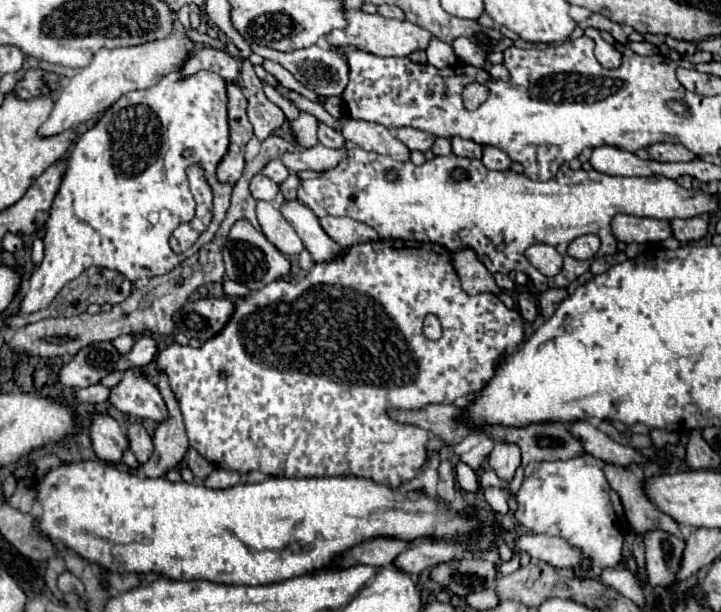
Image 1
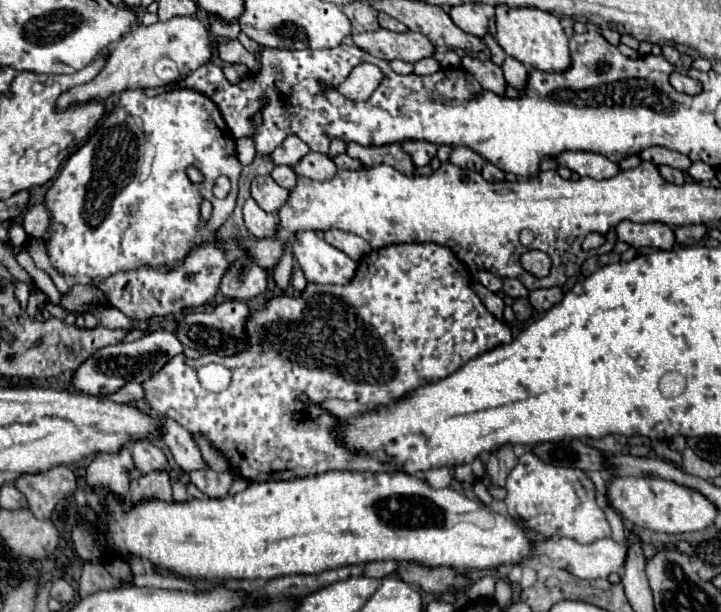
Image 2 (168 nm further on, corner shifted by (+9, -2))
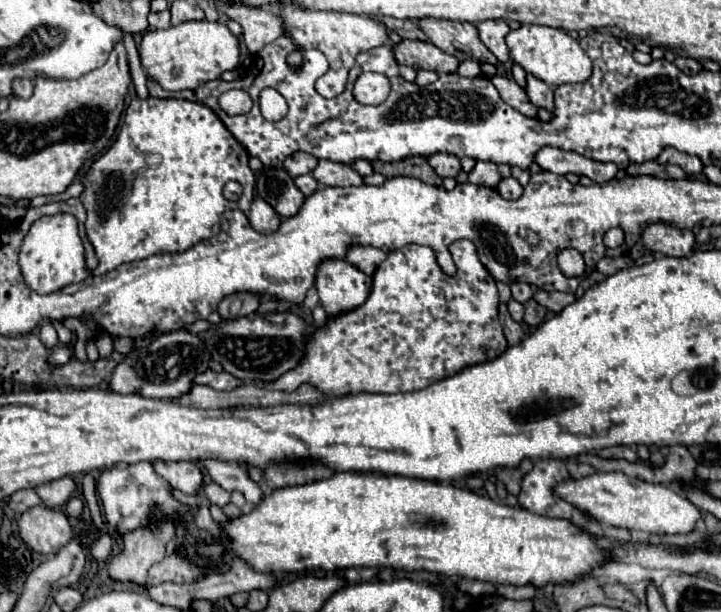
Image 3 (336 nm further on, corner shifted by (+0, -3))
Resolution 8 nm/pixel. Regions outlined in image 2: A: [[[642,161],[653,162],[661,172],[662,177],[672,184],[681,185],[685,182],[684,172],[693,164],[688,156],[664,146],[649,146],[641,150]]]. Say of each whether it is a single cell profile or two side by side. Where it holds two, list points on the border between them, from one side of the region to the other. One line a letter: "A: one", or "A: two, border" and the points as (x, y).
A: two, border (658, 168), (665, 164), (684, 171)

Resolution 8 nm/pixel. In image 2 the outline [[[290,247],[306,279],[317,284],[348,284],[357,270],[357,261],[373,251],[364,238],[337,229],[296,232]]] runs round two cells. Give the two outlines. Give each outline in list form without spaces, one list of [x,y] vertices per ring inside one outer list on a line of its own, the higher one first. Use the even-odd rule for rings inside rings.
[[[330,229],[320,233],[328,244],[338,248],[338,250],[347,254],[349,258],[352,258],[352,260],[362,261],[365,255],[373,251],[373,248],[370,247],[370,244],[364,238],[357,236],[357,234],[352,234],[352,232]]]
[[[319,231],[296,232],[290,243],[306,279],[317,284],[348,284],[357,270],[357,261],[328,244]]]

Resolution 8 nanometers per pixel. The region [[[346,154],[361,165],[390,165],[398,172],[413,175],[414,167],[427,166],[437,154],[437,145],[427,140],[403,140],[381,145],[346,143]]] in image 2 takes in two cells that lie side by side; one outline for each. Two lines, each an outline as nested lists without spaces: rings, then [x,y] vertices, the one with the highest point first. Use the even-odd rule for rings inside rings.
[[[403,140],[399,144],[404,152],[408,153],[416,167],[427,166],[437,154],[437,145],[427,140]]]
[[[350,141],[346,143],[345,153],[350,158],[359,161],[361,165],[375,166],[385,164],[392,166],[398,172],[407,175],[414,174],[415,165],[398,142],[363,146],[362,144]]]

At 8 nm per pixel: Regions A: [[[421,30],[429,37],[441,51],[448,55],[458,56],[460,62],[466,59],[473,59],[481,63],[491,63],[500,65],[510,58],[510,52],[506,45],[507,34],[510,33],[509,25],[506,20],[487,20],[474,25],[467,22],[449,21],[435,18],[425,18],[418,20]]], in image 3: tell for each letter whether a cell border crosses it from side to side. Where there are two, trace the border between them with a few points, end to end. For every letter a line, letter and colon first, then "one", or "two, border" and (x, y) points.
A: two, border (476, 25), (478, 37), (499, 64)

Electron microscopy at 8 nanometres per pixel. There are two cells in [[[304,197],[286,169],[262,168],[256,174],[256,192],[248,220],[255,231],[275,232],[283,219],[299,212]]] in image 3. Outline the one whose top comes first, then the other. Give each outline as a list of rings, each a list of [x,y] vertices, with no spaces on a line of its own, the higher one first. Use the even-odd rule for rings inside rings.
[[[283,167],[258,171],[255,196],[267,201],[282,219],[297,214],[306,199]]]
[[[255,196],[248,212],[248,220],[255,231],[269,234],[279,228],[283,219],[281,216],[278,216],[275,209],[273,209],[267,201],[264,201],[261,197]]]

